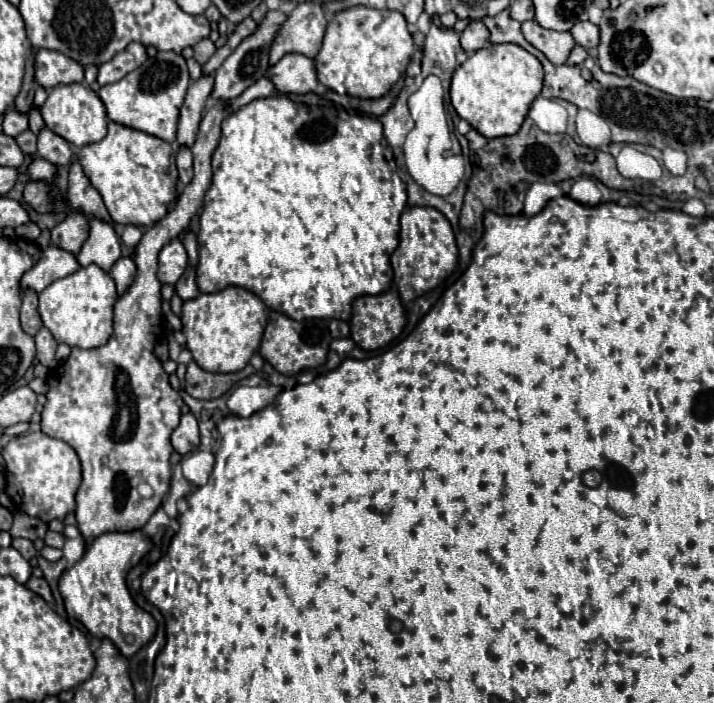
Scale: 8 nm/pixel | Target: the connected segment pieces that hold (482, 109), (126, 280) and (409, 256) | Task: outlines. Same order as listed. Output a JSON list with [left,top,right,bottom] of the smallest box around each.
[[451,44,543,138],[109,254,137,294],[391,208,457,304]]

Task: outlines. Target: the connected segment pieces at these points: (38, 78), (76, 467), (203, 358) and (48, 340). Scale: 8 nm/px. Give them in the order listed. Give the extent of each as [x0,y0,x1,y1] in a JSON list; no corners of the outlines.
[[35,50,83,90],[3,432,81,520],[181,286,269,372],[35,328,57,368]]

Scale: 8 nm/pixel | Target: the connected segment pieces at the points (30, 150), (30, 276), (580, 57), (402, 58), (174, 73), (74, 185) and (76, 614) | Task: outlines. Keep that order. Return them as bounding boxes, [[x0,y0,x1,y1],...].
[[15,130,37,154],[21,246,81,294],[567,44,587,66],[315,6,413,98],[99,52,189,142],[69,160,113,222],[59,530,157,658]]

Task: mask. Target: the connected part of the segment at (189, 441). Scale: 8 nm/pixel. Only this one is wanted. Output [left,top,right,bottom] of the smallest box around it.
[171,412,199,456]

